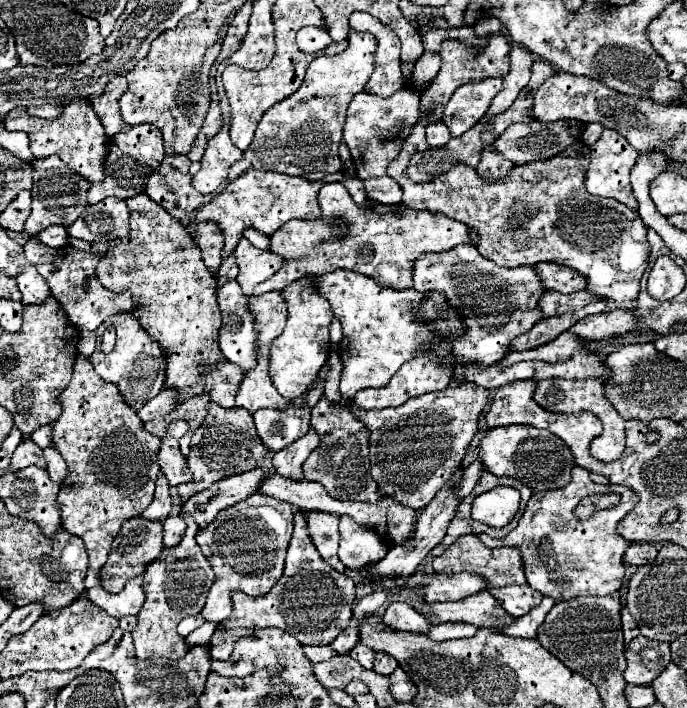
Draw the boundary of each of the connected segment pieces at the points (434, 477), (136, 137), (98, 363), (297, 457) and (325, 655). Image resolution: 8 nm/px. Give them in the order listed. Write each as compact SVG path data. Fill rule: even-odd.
M336 351L330 353L330 375L326 379L324 395L332 403L350 405L352 413L360 417L370 429L370 463L372 477L382 493L396 497L402 505L416 511L426 507L434 495L450 481L460 469L466 447L478 431L478 417L488 403L488 391L474 383L448 387L440 393L428 393L406 401L396 409L360 411L350 399L342 399L338 393L340 379L340 357Z
M134 125L132 129L126 127L120 133L114 135L108 157L104 161L104 181L98 185L92 185L88 189L88 203L98 203L108 195L116 195L118 199L128 199L128 191L132 197L132 191L144 191L144 181L148 179L150 167L156 167L164 157L164 145L160 137L160 129L154 129L152 125Z
M116 313L116 315L108 317L108 325L116 327L116 345L114 345L114 349L106 355L106 353L100 351L100 345L98 345L96 351L88 359L92 361L94 371L104 381L116 383L120 387L120 393L122 393L124 401L132 409L138 411L150 399L154 399L160 393L160 389L164 387L164 379L166 379L164 349L160 345L156 345L156 341L140 327L138 319L132 313Z
M310 429L304 437L300 437L292 445L284 447L282 451L274 453L272 465L274 465L276 473L278 475L284 475L284 477L290 477L290 479L304 479L300 465L308 459L308 455L318 445L320 445L320 435L314 429Z
M302 645L302 649L304 649L304 655L312 663L318 663L318 661L324 661L324 659L330 659L330 657L336 655L336 653L332 653L330 647L310 647L310 645Z

